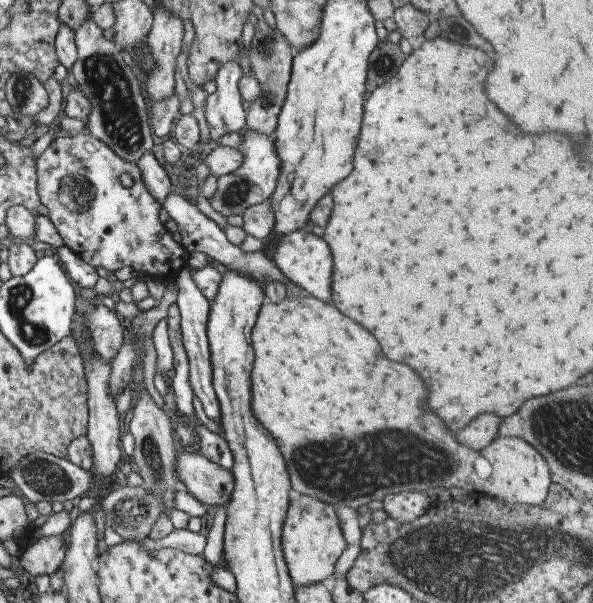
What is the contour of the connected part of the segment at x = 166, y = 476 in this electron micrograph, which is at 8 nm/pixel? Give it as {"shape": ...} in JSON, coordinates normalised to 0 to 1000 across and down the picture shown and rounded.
{"shape":[[[239,635],[233,640],[233,650],[234,660],[226,670],[221,698],[216,700],[218,718],[226,728],[224,751],[219,760],[229,769],[231,784],[241,796],[239,808],[268,831],[268,854],[256,867],[250,891],[256,896],[270,896],[293,879],[280,847],[293,842],[293,816],[305,808],[295,781],[298,753],[293,748],[293,730],[290,730],[293,713],[288,711],[277,682],[265,677]]]}

